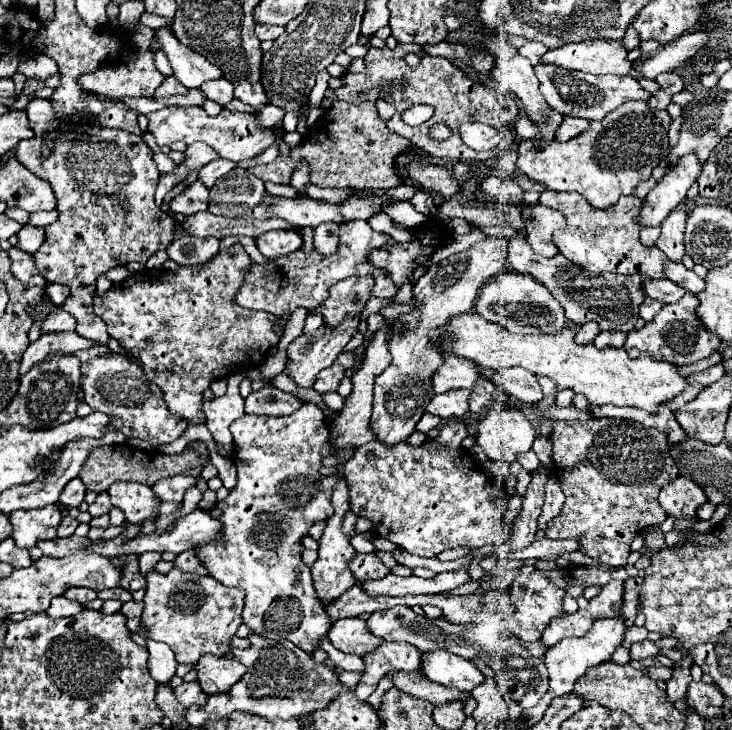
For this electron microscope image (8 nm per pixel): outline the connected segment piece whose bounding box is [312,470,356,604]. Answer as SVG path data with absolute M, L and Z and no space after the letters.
M338 470L338 484L334 488L332 494L332 506L334 506L334 514L332 518L326 520L326 528L318 540L318 560L312 564L312 578L314 578L314 588L318 598L326 604L334 598L338 598L344 590L352 588L356 584L356 578L352 578L352 572L348 570L348 562L356 556L356 550L350 544L350 536L342 532L342 520L346 516L346 512L350 510L350 490L348 490L348 482L344 478L344 474Z

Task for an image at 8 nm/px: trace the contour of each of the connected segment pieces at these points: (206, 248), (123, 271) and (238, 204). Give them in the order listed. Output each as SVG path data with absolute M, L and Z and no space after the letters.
M184 234L178 240L172 240L172 244L166 248L166 254L180 266L194 266L208 262L218 252L218 244L218 238L194 238Z
M117 266L106 272L106 276L112 284L118 284L123 282L132 274L127 270L125 266Z
M236 166L218 178L210 190L210 212L216 216L238 216L264 198L264 182L252 172Z

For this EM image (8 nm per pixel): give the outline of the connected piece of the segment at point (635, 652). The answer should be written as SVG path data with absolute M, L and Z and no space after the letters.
M648 638L630 646L630 656L636 662L640 662L644 658L650 658L650 656L658 656L658 654L660 654L660 648L652 640L648 640Z

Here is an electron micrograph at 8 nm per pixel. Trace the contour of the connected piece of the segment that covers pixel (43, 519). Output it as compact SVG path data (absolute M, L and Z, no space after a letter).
M50 504L38 510L14 510L10 522L14 526L14 542L18 548L32 548L38 540L56 538L56 528L62 520L60 506Z

